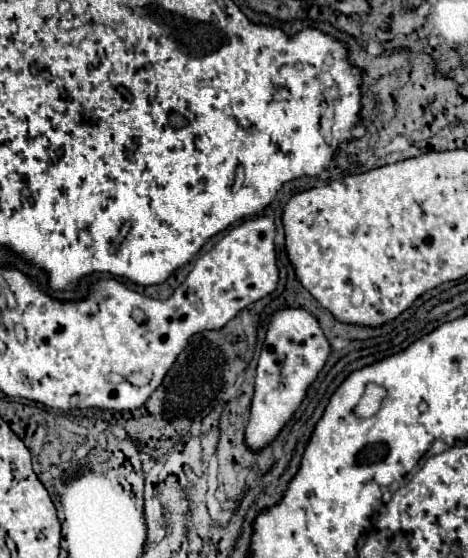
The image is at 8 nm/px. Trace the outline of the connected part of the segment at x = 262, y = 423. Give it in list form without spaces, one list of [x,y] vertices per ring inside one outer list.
[[[282,308],[272,314],[266,332],[266,342],[258,360],[250,422],[246,428],[246,442],[252,450],[264,448],[290,420],[294,410],[300,406],[306,388],[314,382],[322,366],[326,364],[328,354],[328,338],[324,336],[320,322],[308,310]]]

